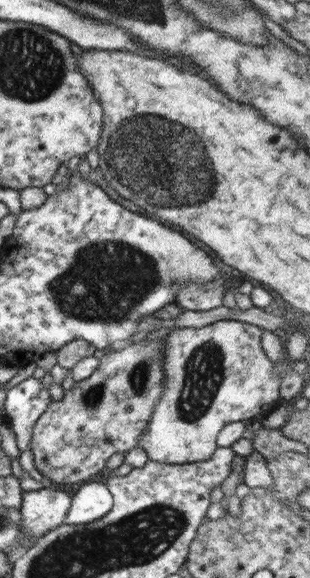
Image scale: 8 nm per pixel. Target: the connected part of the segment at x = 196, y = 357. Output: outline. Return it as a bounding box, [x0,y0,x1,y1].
[139,319,282,464]

